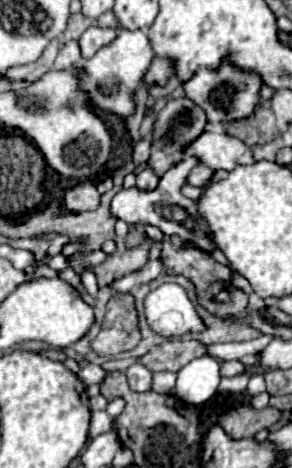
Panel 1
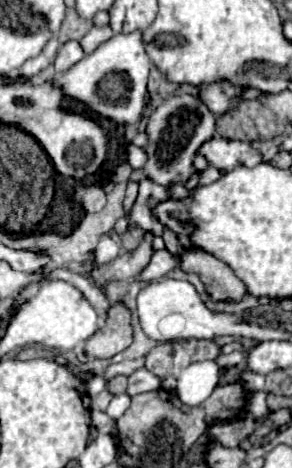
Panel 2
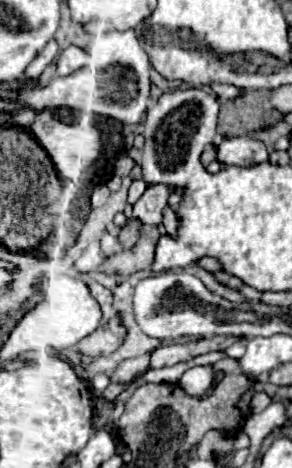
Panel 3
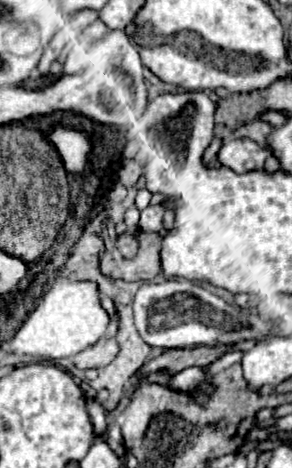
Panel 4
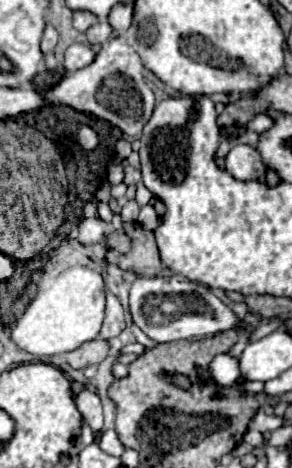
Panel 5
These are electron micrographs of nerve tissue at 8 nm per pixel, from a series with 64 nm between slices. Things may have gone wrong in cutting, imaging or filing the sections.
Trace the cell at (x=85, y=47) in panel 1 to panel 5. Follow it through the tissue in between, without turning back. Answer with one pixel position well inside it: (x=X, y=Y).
(x=100, y=33)

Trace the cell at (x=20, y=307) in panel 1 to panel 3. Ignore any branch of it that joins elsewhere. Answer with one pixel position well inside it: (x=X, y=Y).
(x=64, y=312)

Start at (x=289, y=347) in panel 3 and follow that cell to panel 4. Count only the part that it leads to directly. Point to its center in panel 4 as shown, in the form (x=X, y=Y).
(x=269, y=363)

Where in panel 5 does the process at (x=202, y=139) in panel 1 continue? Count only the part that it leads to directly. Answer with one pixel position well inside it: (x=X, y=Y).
(x=243, y=163)

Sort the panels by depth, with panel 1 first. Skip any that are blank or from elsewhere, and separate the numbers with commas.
1, 2, 3, 4, 5

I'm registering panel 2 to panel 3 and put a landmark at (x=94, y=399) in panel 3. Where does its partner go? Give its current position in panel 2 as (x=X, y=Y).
(x=93, y=404)

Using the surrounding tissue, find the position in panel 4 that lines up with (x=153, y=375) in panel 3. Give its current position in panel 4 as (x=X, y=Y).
(x=156, y=384)

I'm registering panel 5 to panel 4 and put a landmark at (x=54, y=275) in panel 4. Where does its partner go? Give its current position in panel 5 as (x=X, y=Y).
(x=50, y=271)

